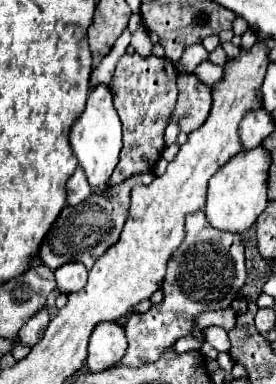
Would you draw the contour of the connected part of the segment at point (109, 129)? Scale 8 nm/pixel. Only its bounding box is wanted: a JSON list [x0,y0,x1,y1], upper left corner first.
[70,85,122,193]

